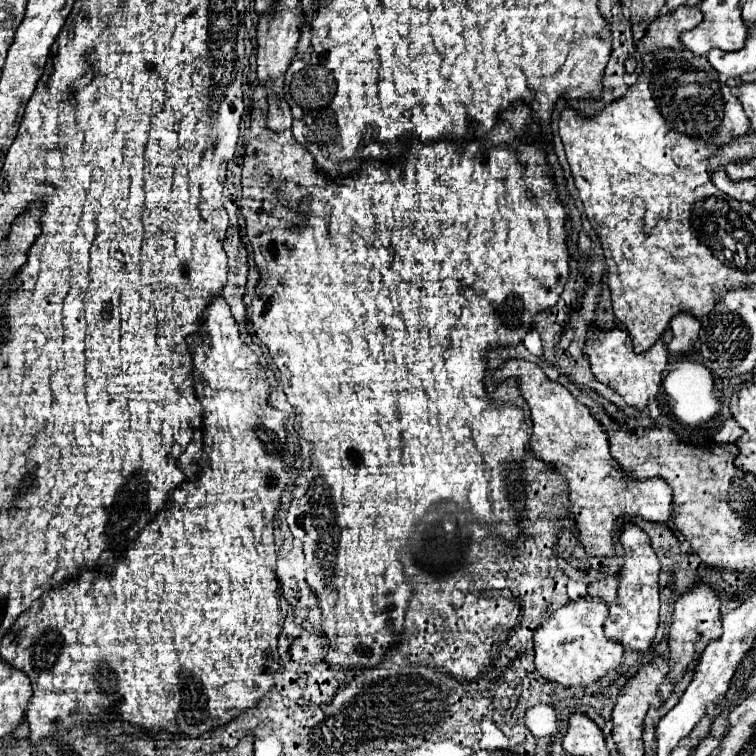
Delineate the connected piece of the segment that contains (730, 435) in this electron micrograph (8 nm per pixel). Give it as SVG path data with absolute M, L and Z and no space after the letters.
M728 418L720 428L718 428L718 432L714 434L714 440L718 442L718 444L732 444L732 442L736 442L736 438L740 438L742 436L742 428L732 420L732 418Z

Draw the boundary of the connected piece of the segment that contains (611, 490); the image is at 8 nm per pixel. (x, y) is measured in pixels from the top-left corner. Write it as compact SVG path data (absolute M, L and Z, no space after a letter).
M510 360L496 372L496 382L518 376L520 392L532 410L532 452L536 458L554 464L570 486L572 514L578 526L578 538L586 552L594 558L614 558L614 532L620 524L642 518L654 524L672 526L672 488L662 478L648 478L644 482L624 476L620 464L610 454L608 434L590 410L578 402L560 382L552 382L532 362Z

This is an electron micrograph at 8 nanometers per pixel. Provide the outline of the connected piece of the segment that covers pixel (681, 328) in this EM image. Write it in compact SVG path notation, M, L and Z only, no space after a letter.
M676 314L676 318L670 322L670 328L674 332L674 338L668 346L670 354L676 358L688 356L694 350L694 342L700 330L700 320L692 314Z

